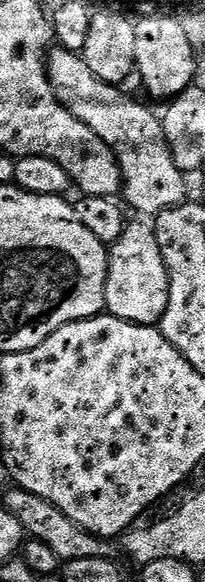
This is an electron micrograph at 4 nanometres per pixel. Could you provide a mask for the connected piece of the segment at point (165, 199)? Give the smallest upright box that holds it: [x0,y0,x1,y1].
[46,46,189,218]

